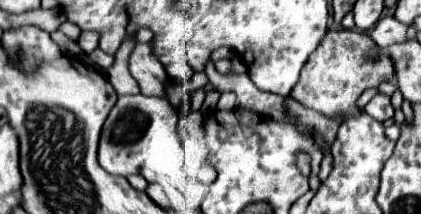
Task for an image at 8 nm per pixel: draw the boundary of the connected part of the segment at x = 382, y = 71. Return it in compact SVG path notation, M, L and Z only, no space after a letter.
M327 31L317 49L309 55L305 67L301 69L301 77L297 85L291 89L291 99L301 103L307 109L321 111L323 115L331 119L351 119L359 117L361 109L357 109L357 99L367 87L377 87L383 81L395 81L393 75L393 63L391 59L381 53L377 61L367 61L365 53L375 43L369 39L369 35L359 31Z

